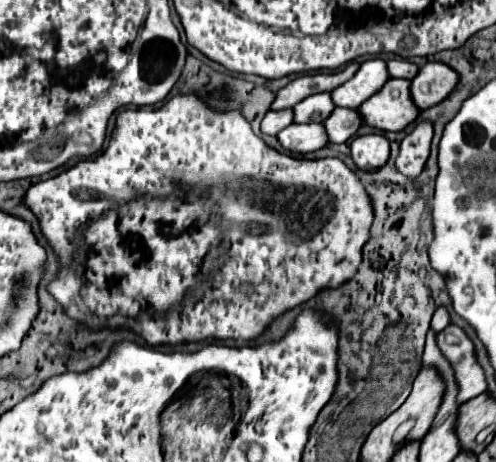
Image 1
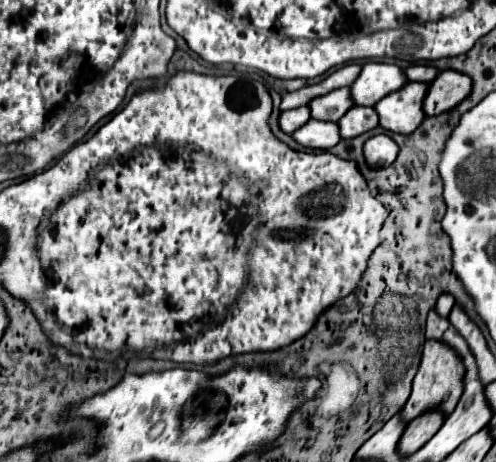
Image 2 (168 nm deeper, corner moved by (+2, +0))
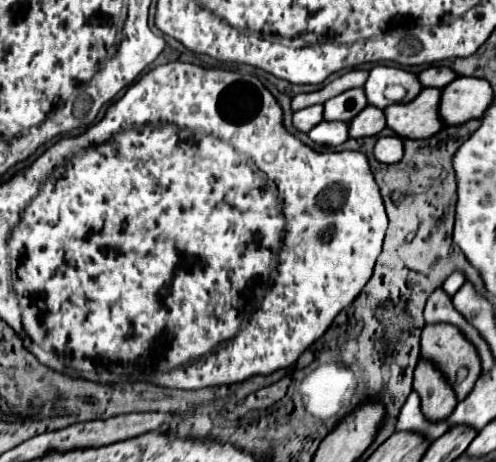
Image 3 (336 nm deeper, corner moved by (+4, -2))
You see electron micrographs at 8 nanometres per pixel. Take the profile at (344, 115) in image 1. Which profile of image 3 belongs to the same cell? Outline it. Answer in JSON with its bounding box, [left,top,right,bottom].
[350,106,386,138]

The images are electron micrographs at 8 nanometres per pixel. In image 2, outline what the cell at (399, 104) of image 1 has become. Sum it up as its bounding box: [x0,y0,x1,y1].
[374,82,428,134]

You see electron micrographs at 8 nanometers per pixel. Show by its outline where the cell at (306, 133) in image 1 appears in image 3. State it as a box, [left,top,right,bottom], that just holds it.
[308,122,348,146]

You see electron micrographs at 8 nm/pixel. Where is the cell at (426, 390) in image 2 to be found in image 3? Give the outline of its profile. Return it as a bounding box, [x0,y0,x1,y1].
[422,324,480,400]

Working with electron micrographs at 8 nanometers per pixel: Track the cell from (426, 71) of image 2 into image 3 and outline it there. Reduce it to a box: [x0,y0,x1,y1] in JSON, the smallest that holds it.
[418,66,458,88]

